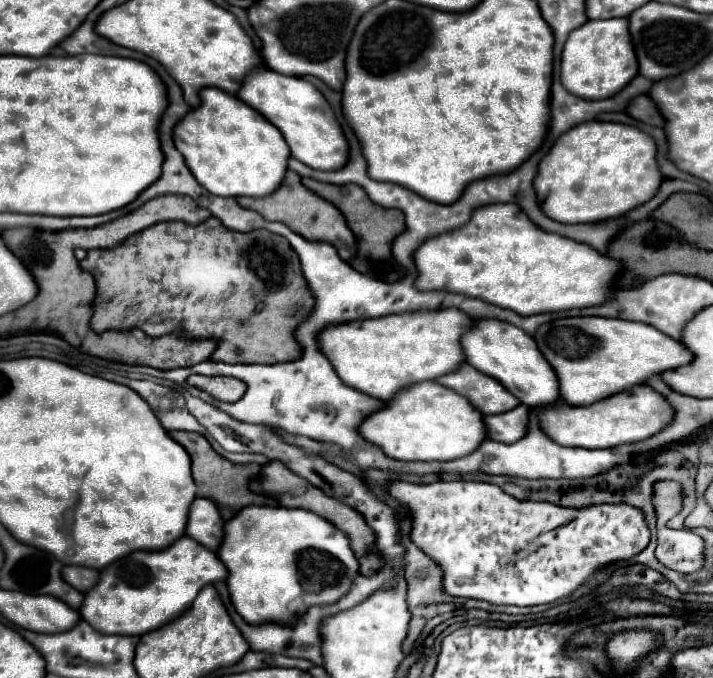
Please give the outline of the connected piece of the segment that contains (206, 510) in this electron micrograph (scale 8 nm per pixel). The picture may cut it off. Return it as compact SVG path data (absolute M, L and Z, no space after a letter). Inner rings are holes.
M196 498L188 512L188 524L186 534L192 536L198 544L204 544L204 548L216 552L222 542L224 522L218 514L218 508L208 498Z

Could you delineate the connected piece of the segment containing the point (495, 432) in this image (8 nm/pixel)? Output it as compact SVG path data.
M518 404L512 412L502 412L500 416L484 416L488 440L512 444L526 434L528 406Z

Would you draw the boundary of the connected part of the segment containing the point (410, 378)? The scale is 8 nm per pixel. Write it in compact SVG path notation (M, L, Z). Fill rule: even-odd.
M444 308L440 312L402 312L382 316L380 320L356 320L356 324L324 328L318 342L344 384L386 402L404 386L454 372L458 364L466 360L460 348L460 336L470 326L472 318L456 308Z

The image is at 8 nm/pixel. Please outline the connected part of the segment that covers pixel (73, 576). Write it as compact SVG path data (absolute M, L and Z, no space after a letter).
M64 566L62 568L62 576L68 584L72 584L72 588L76 588L78 592L86 592L88 588L92 588L98 582L98 572L92 568L76 568L76 566Z

